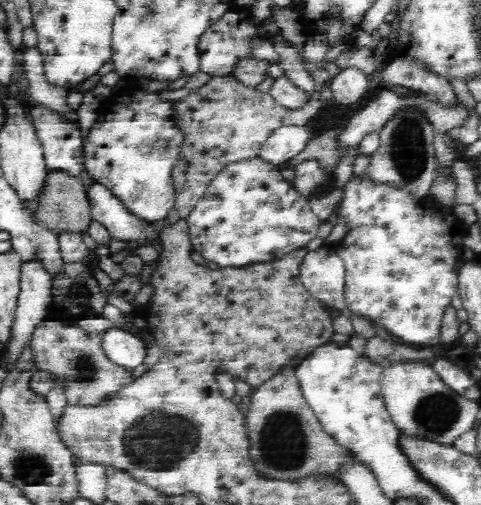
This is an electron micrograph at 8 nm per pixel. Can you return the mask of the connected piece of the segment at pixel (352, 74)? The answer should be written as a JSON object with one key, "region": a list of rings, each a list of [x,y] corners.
{"region":[[[344,67],[332,78],[330,89],[337,104],[348,106],[364,98],[370,85],[367,73],[356,67]]]}

